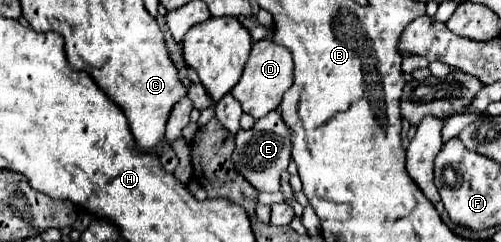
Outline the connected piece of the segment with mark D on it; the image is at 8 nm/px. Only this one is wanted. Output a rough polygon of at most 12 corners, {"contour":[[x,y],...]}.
{"contour":[[253,43],[231,95],[261,119],[293,81],[289,49]]}

